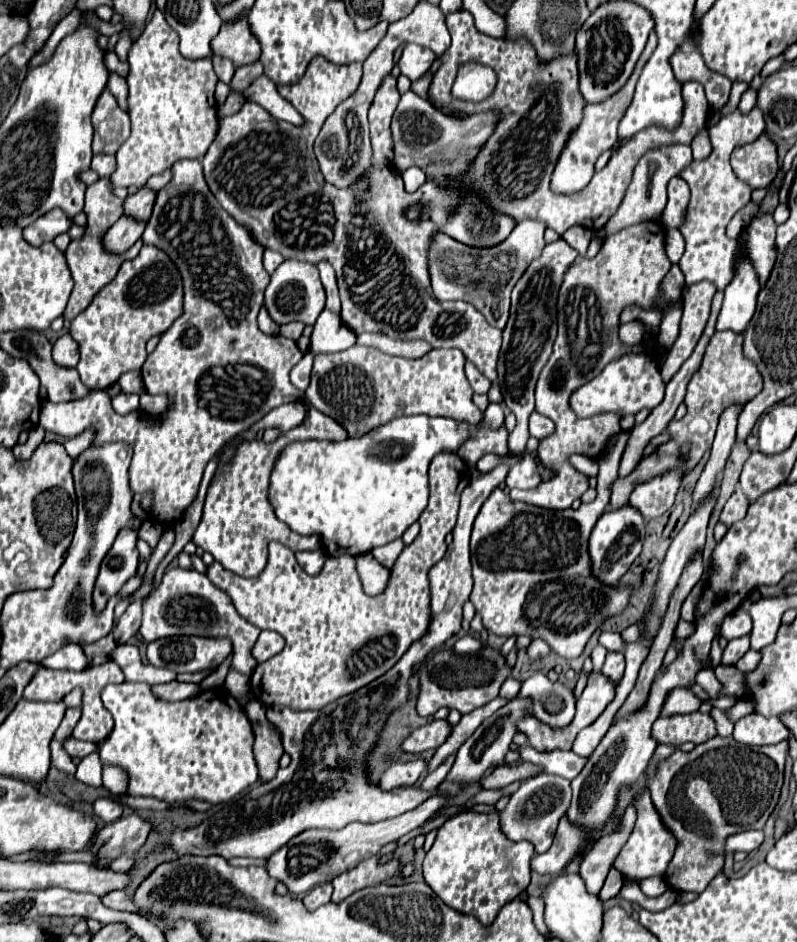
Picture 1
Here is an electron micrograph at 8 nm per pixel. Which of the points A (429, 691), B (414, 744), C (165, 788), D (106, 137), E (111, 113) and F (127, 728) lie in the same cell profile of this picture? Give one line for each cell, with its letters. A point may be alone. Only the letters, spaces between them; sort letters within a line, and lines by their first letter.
A
B
C F
D E

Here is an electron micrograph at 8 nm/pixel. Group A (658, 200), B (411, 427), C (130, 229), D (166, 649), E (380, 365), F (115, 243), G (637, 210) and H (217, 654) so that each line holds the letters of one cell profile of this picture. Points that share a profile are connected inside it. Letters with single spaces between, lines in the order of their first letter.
A G
B
C F
D H
E

